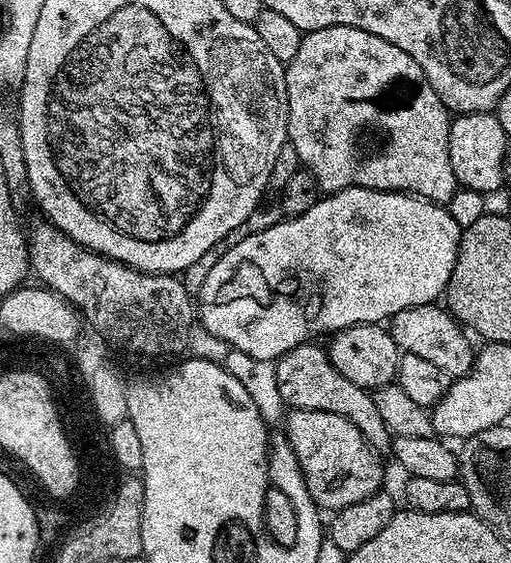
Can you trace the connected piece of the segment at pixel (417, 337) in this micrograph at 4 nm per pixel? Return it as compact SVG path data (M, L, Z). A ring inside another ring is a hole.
M444 305L403 308L403 312L388 319L387 329L401 354L420 356L422 360L428 360L430 364L443 368L450 380L462 378L473 367L475 346L469 343L470 335Z

